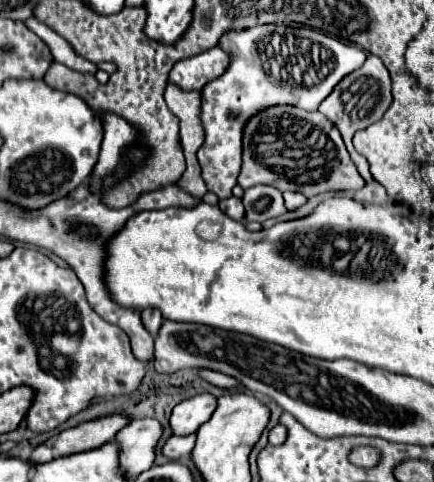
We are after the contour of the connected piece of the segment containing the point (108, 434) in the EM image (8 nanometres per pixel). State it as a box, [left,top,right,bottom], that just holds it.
[28,414,128,466]

